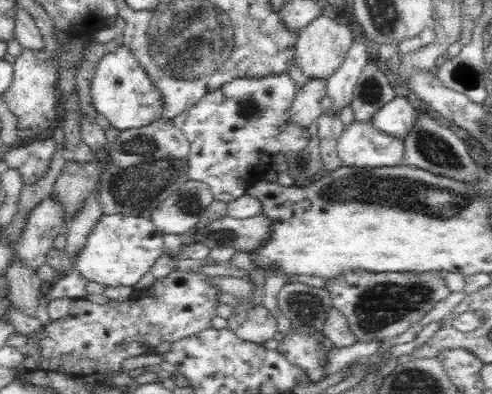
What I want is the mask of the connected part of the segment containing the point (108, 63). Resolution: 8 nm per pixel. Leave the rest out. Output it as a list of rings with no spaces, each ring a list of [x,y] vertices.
[[[120,45],[114,52],[105,54],[98,62],[89,85],[91,104],[117,131],[148,126],[161,119],[165,112],[159,87],[154,85],[147,71],[139,65],[139,60]]]

